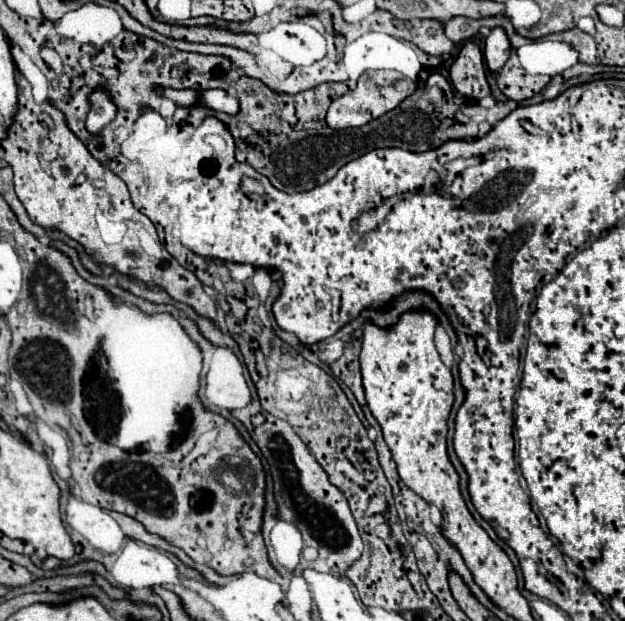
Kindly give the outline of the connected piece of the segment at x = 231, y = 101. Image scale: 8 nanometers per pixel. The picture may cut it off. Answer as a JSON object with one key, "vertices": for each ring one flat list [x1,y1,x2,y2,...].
{"vertices":[[211,89,211,91,205,91,203,97,201,97,201,103,215,109,215,111,225,111,225,113,237,113,237,97,227,93,227,91,221,91,221,89]]}

